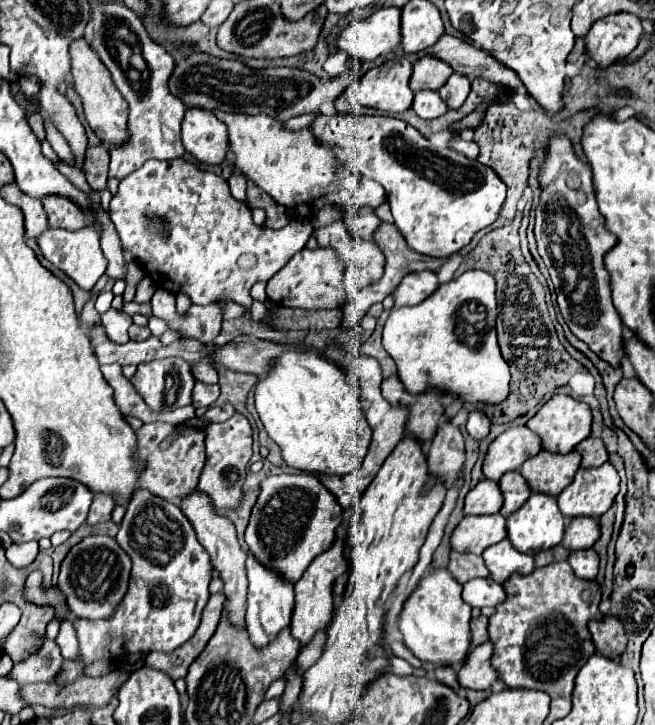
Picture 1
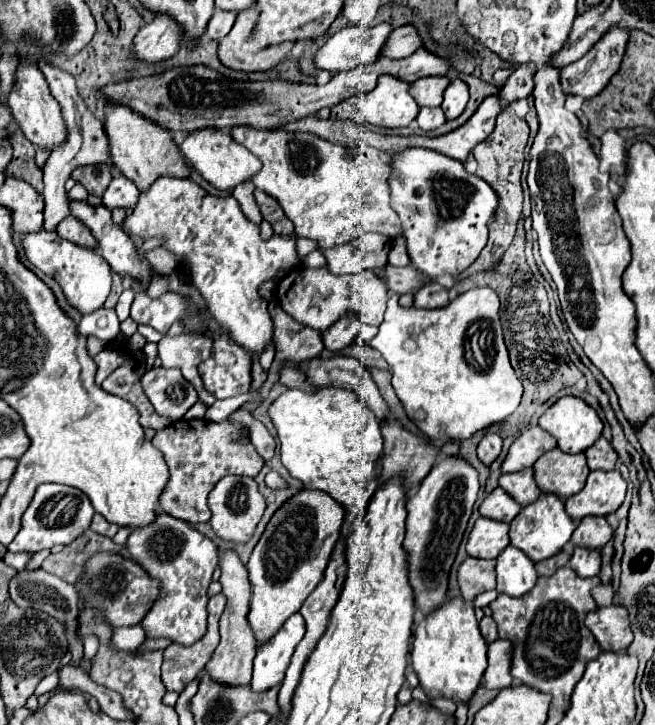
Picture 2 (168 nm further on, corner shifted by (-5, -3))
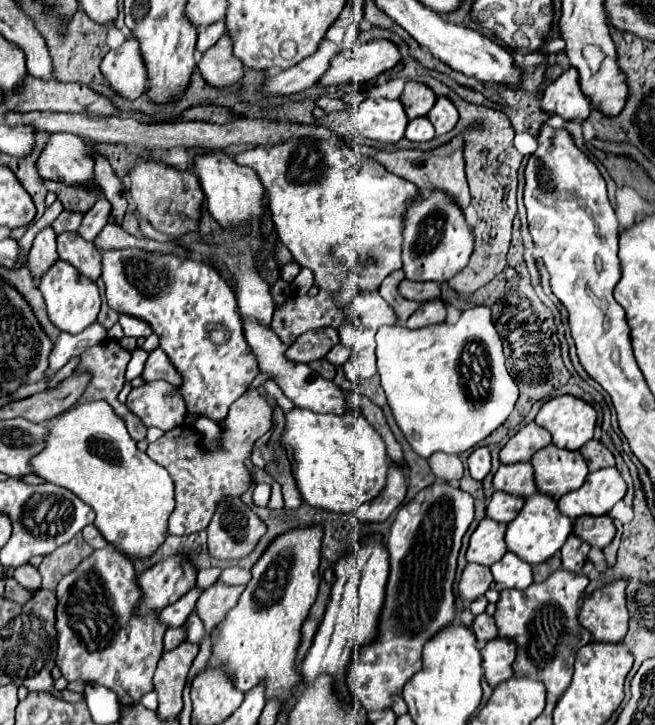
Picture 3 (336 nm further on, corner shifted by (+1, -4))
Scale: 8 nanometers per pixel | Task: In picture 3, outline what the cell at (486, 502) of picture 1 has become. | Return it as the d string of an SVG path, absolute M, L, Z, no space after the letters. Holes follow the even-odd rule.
M493 492L485 514L487 514L487 518L493 518L495 522L509 524L519 514L519 510L523 508L523 502L525 500L519 496L511 496L505 492Z

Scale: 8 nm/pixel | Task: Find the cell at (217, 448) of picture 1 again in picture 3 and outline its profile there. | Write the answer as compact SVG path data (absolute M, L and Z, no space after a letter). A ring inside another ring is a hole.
M225 496L219 504L217 510L207 526L207 534L209 534L209 554L221 560L239 560L245 558L255 544L259 542L259 538L265 534L265 524L263 520L253 512L251 506L247 506L241 496Z

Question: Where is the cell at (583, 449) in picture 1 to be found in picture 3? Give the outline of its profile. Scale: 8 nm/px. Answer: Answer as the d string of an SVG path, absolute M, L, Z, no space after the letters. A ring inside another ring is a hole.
M589 440L579 452L581 452L581 456L585 458L585 462L587 462L587 466L589 466L589 472L607 468L607 466L615 466L613 454L611 454L599 440Z

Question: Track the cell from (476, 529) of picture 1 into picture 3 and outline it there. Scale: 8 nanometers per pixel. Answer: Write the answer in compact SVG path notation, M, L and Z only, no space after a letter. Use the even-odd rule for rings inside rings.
M483 518L475 528L475 532L471 534L467 548L467 562L491 566L493 562L501 560L501 556L507 552L505 530L507 530L505 524L499 524L491 518Z

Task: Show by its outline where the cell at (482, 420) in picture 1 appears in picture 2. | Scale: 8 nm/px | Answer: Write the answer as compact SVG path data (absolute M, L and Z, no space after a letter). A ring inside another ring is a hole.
M487 433L487 435L481 439L479 447L477 447L477 455L479 455L481 463L489 467L489 465L499 457L499 453L501 453L501 445L503 445L503 439L501 439L499 435L495 435L495 433Z

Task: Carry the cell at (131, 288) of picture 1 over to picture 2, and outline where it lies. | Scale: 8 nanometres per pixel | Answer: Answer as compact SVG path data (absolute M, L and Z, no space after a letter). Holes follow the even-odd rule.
M137 293L131 305L131 319L137 325L149 325L159 333L167 333L173 321L187 315L187 299L177 293L165 293L151 299L147 293Z

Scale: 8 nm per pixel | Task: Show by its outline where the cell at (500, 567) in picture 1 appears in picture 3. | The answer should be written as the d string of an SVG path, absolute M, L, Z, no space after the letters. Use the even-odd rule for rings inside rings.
M507 552L499 562L495 562L491 566L493 582L490 589L505 590L505 588L515 588L515 590L525 590L531 582L531 566L527 562L523 562L521 558L517 558L513 552Z

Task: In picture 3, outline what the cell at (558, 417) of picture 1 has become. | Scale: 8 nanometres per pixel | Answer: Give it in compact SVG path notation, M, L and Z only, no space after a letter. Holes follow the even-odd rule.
M557 396L547 400L535 422L551 432L553 444L565 450L579 450L593 438L597 414L593 406L575 396Z

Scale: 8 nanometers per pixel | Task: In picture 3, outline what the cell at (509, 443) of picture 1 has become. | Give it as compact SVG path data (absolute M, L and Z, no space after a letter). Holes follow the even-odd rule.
M535 422L523 426L509 442L501 448L499 460L501 464L517 464L517 462L529 462L531 456L551 444L551 434L537 426Z

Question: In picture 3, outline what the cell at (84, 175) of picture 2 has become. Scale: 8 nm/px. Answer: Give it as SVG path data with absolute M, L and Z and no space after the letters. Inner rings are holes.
M43 178L43 184L47 190L57 194L57 198L63 202L65 210L87 212L95 204L95 200L103 196L103 192L99 192L97 186L67 186L67 184L61 184L55 180L45 180L45 178Z

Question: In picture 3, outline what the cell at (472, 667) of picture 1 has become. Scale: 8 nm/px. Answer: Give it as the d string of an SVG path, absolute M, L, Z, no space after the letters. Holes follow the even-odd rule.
M493 638L481 648L485 680L491 688L507 682L513 676L511 664L515 660L515 644L509 638Z

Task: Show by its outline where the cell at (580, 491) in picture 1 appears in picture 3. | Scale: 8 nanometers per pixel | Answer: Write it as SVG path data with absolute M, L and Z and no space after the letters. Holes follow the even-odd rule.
M601 468L593 474L587 474L587 480L579 490L565 494L559 500L559 510L571 520L585 514L609 514L609 510L625 496L625 490L627 486L617 468Z

